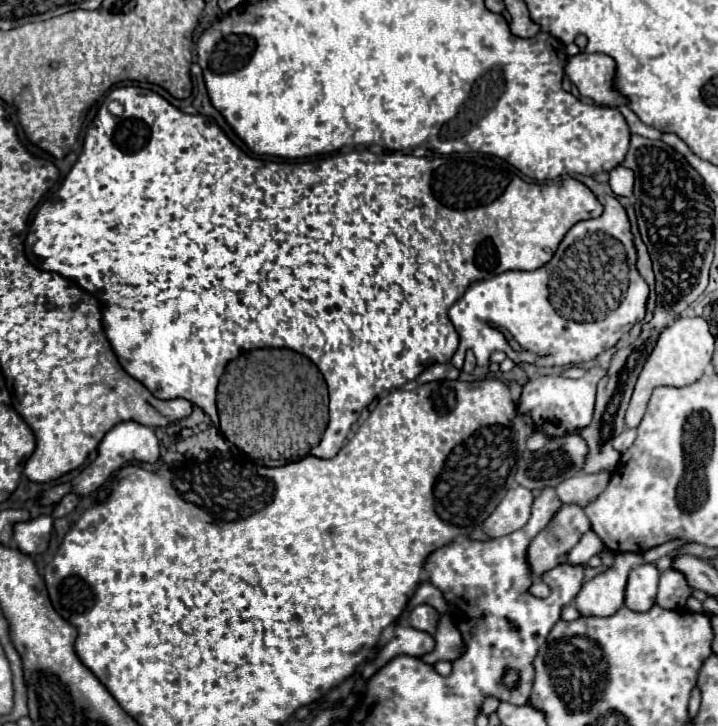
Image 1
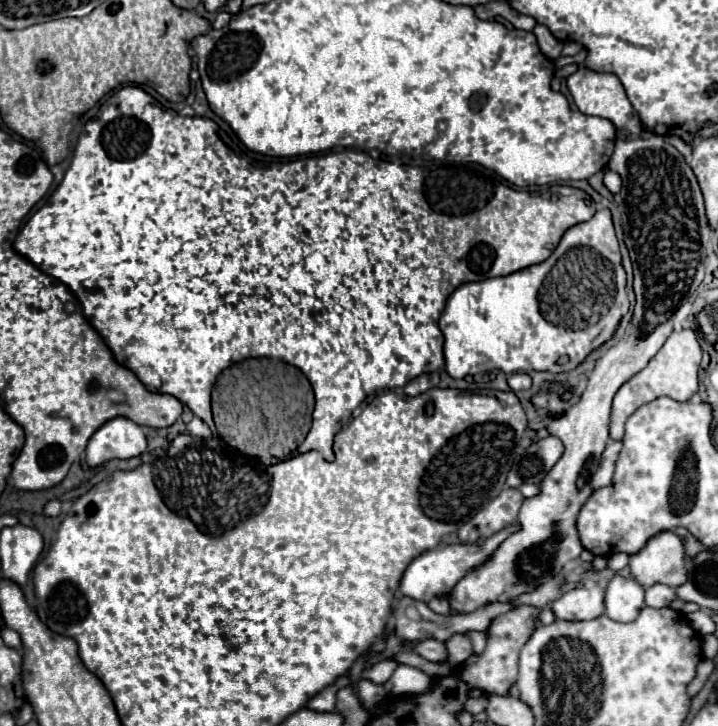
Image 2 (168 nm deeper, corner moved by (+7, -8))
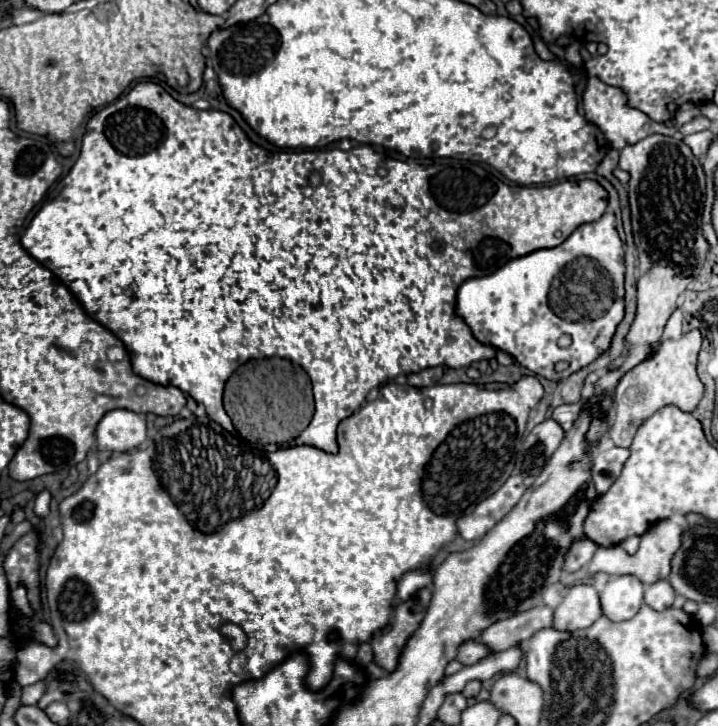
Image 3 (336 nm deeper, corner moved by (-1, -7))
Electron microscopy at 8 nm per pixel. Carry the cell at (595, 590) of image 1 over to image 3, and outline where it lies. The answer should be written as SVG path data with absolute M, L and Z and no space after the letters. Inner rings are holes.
M573 586L555 608L555 630L579 630L591 626L601 616L599 594L593 586Z

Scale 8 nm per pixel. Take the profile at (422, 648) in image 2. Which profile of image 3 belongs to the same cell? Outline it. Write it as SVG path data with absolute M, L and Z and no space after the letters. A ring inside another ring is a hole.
M469 640L469 642L461 644L457 660L463 662L465 666L469 666L469 664L477 664L479 660L487 658L489 654L493 654L493 650L487 648L487 644L479 644L479 640Z

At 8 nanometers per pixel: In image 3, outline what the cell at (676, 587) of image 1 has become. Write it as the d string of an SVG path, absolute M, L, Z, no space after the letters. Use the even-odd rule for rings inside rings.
M659 580L655 584L647 584L645 586L643 600L653 610L665 610L665 608L669 608L673 604L673 598L675 598L675 590L671 588L671 584L667 580Z

